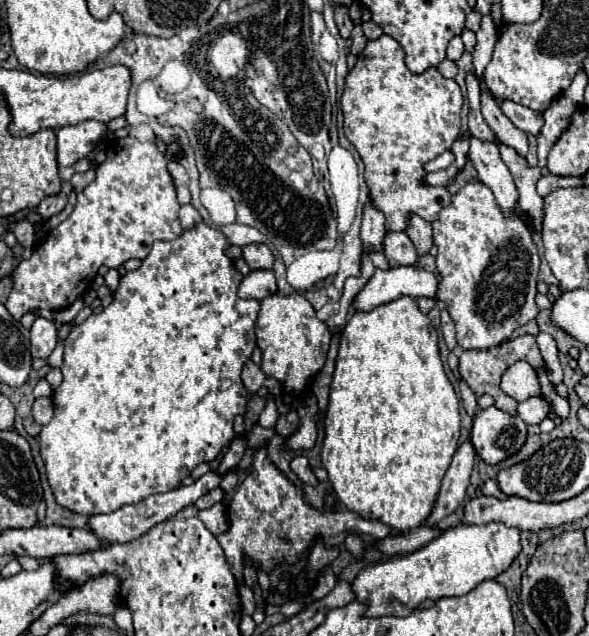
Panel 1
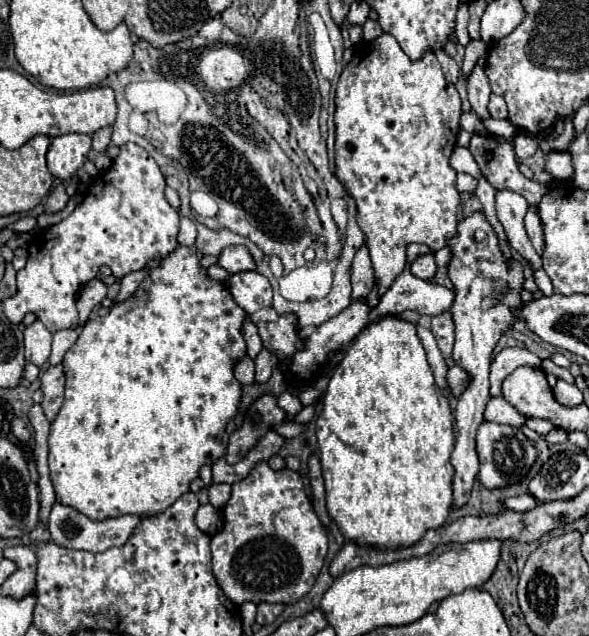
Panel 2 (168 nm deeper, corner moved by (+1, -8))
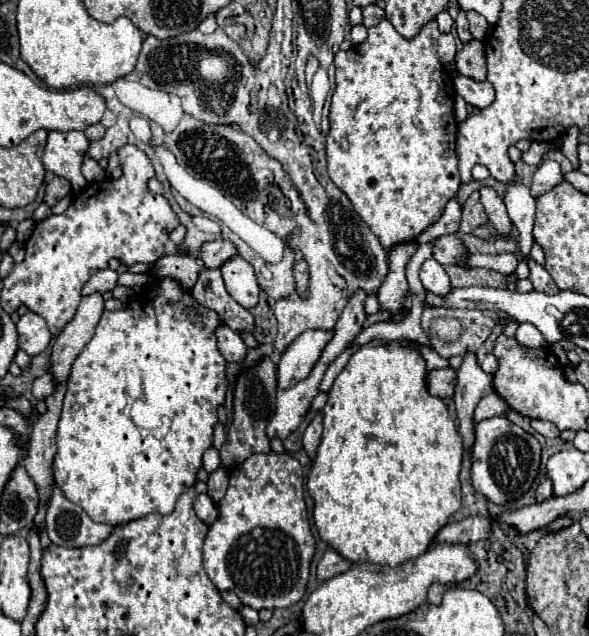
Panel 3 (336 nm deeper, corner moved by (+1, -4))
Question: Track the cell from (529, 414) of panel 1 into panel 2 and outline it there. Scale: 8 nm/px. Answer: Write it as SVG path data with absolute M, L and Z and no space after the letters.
M491 398L489 400L489 404L485 408L485 420L499 422L499 424L511 424L511 426L517 426L517 428L521 428L527 422L527 418L521 412L517 412L503 398Z

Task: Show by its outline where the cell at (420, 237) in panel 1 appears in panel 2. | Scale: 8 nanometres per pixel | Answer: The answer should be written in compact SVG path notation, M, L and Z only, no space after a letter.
M427 252L423 256L419 256L413 264L411 264L411 274L423 278L423 280L431 280L435 274L435 260L433 260L433 252Z

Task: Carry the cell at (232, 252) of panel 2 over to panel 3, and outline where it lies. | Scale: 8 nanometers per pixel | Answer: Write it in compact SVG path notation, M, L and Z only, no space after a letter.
M223 238L213 240L213 242L205 242L199 248L199 258L203 260L203 264L207 268L219 268L221 262L225 262L225 258L231 258L235 254L237 254L235 246L229 240L223 240Z

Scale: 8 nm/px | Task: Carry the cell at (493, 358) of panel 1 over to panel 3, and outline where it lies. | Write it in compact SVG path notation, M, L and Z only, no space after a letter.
M453 368L427 372L427 390L431 396L449 398L449 396L453 396L455 384L457 384L457 372Z

